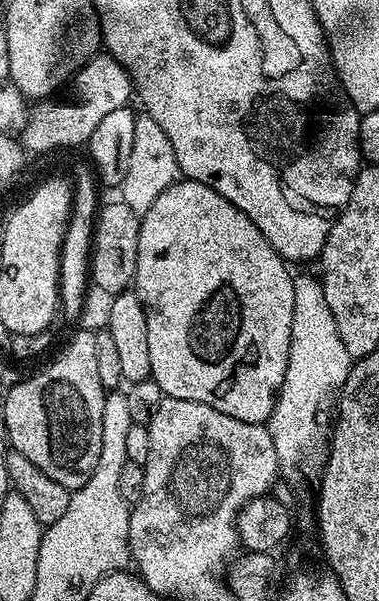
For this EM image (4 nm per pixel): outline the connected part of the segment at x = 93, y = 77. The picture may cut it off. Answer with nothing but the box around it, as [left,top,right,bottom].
[21,52,133,154]

